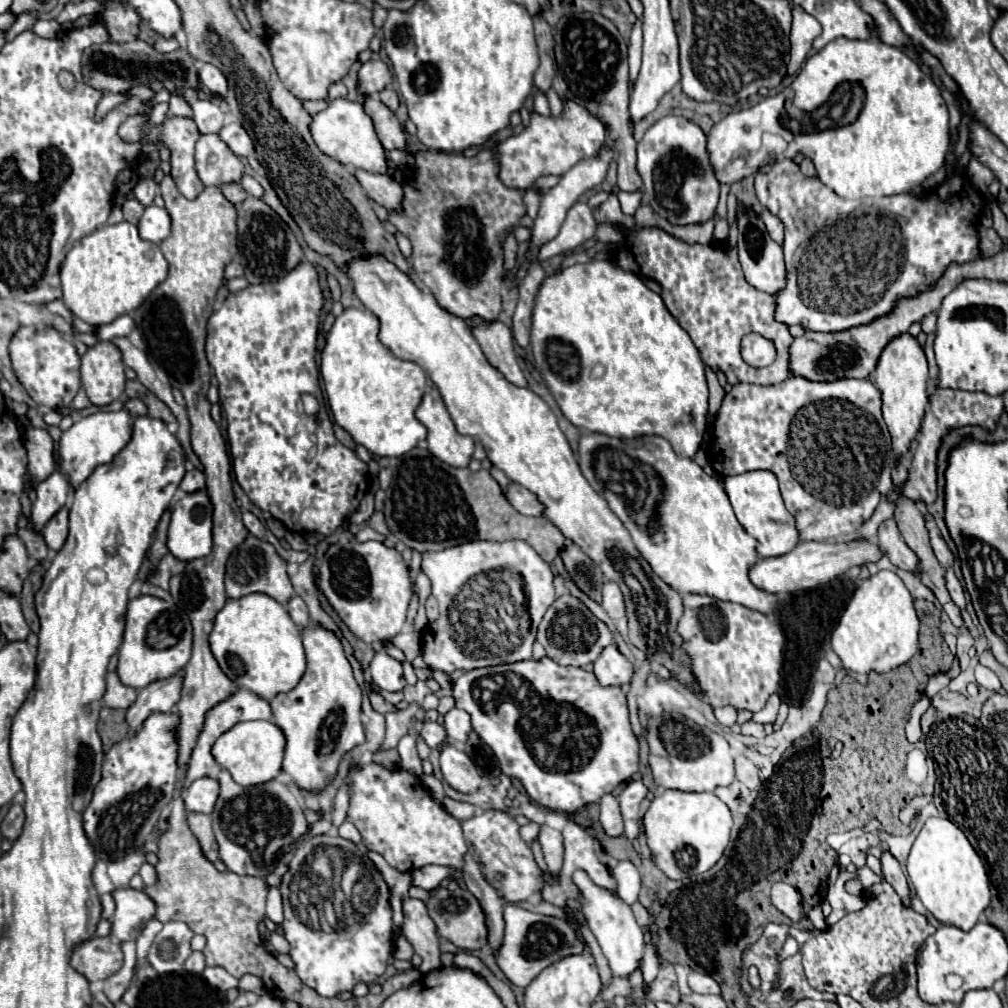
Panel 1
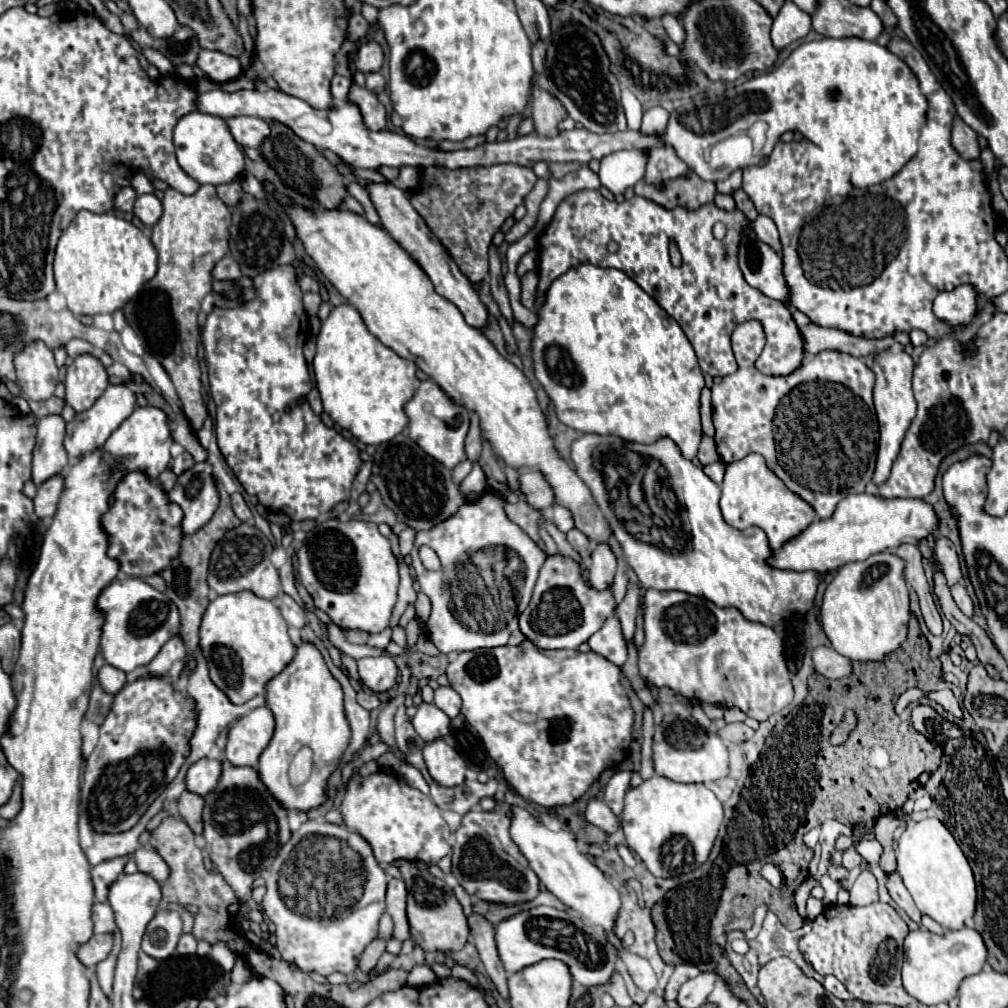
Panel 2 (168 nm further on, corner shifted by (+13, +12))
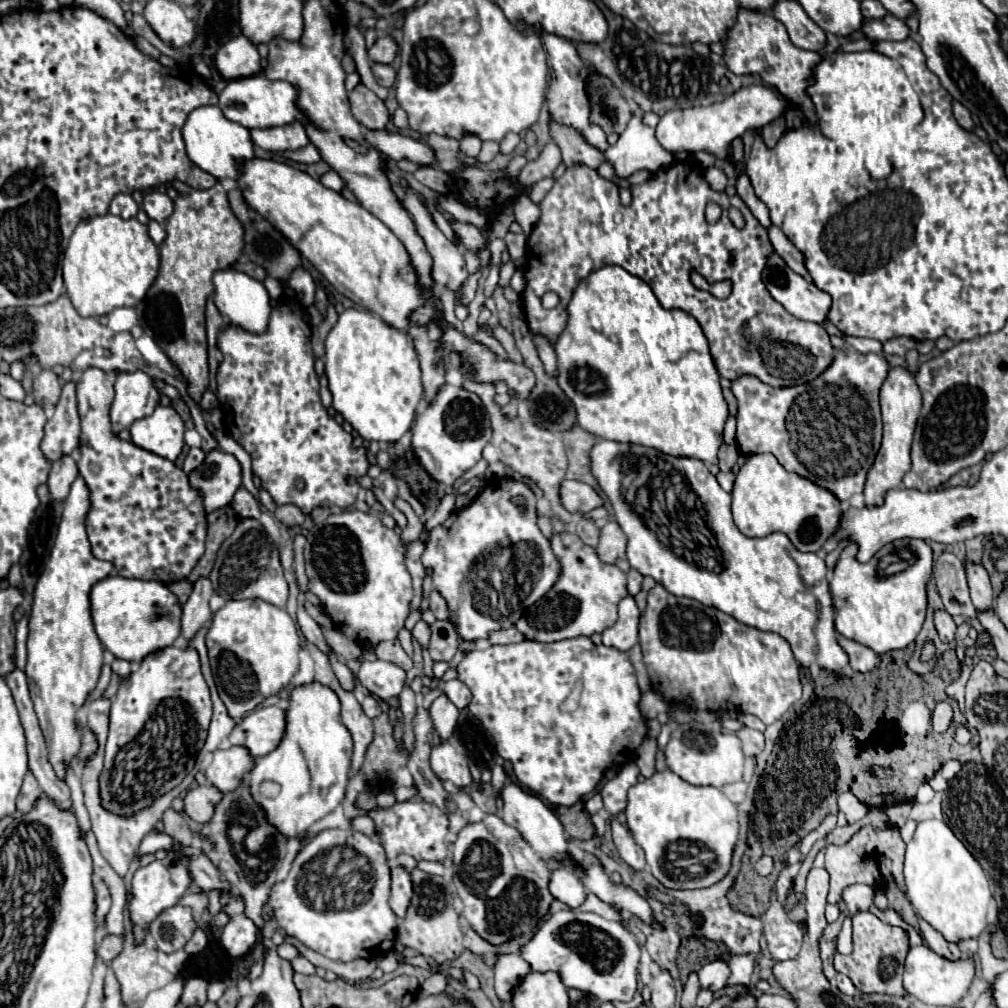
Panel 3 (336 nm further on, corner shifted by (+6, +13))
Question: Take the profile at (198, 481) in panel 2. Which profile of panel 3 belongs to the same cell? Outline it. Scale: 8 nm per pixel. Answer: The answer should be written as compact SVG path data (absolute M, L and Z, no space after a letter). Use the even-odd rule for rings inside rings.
M222 450L208 452L206 460L188 478L190 486L202 494L206 514L228 506L242 482L238 460Z

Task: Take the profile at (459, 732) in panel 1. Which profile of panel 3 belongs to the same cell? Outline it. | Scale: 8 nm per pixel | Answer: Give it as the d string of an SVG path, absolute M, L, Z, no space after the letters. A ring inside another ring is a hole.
M450 680L450 682L446 682L446 684L444 684L444 694L454 702L454 706L456 706L458 710L466 708L466 706L470 704L470 698L472 698L468 686L464 686L460 680Z

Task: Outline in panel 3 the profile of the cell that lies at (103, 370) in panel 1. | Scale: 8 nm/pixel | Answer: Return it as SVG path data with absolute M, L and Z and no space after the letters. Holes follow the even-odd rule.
M88 368L84 370L80 376L76 376L76 398L78 398L78 412L80 412L80 420L82 420L82 434L80 434L80 440L82 440L82 456L80 456L80 462L78 462L78 470L80 474L84 476L88 488L92 490L92 510L88 512L88 538L92 542L92 550L96 554L96 558L100 560L108 560L114 564L114 568L118 570L120 576L124 578L142 578L142 580L158 580L162 584L170 584L170 582L178 582L178 580L184 580L190 570L196 566L196 562L200 560L200 556L204 554L204 538L206 538L206 514L202 510L202 502L200 502L200 494L196 494L196 490L192 490L188 486L188 476L184 474L184 470L176 468L174 462L166 460L166 458L160 458L152 452L146 452L138 446L134 446L132 442L124 442L120 440L118 436L114 436L110 432L110 404L112 404L112 398L114 398L114 386L106 380L106 372L100 370L100 368Z

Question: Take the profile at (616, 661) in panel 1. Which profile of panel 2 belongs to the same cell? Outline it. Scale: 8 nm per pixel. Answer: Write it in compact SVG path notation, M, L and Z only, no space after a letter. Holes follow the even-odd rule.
M611 615L605 621L605 625L595 635L591 635L589 647L595 653L603 655L605 659L609 659L611 663L615 663L619 667L625 663L625 659L627 659L627 641L623 637L621 623L615 615Z

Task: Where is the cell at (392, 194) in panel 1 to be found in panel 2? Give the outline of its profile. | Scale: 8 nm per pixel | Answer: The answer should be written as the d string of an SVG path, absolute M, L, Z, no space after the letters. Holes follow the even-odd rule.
M371 183L367 187L371 201L375 203L375 209L379 213L381 225L383 229L409 253L409 257L427 273L427 277L433 281L435 291L439 295L443 295L445 299L449 299L463 315L463 319L473 325L473 327L483 327L487 325L487 307L481 303L475 287L469 283L469 279L465 279L465 275L459 271L457 263L453 263L453 259L449 259L449 255L445 255L445 247L441 247L441 243L437 243L437 237L429 231L427 223L421 219L421 215L413 209L413 205L409 203L409 195L401 189L397 189L393 183Z

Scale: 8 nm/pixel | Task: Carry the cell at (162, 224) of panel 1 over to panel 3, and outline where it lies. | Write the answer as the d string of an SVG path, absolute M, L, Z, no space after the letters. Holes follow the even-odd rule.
M148 192L144 194L142 208L150 220L156 220L158 224L166 224L168 216L172 214L172 200L162 192Z

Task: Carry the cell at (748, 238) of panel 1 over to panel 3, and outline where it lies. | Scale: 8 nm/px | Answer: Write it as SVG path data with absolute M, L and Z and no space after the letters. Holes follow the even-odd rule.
M770 254L762 272L762 282L776 302L780 302L792 316L822 324L830 306L828 294L818 290L804 276L794 274L778 254Z

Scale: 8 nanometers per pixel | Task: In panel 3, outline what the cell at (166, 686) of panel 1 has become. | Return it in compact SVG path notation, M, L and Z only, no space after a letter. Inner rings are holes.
M200 578L200 582L194 584L194 590L188 598L188 602L182 606L182 638L190 642L196 632L212 618L212 612L208 608L208 600L214 594L212 584L208 578Z

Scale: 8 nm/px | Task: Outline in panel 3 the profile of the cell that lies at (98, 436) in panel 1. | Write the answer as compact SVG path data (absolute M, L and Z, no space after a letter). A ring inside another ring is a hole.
M120 372L114 390L116 396L110 410L114 434L126 430L134 420L150 416L158 404L158 390L144 372Z

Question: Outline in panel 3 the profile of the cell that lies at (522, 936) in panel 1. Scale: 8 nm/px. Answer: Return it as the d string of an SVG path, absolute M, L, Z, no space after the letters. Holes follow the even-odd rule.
M570 908L550 914L550 918L546 918L534 936L520 948L520 956L530 964L532 970L556 970L568 988L590 992L602 1002L626 1002L632 1000L636 992L636 968L640 960L638 942L622 924L608 922L598 914L580 910L574 912Z

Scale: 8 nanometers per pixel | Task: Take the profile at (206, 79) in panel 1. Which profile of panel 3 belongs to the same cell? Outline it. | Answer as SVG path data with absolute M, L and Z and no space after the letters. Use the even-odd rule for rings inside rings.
M232 38L232 42L226 42L214 58L214 64L224 80L236 80L258 74L260 68L260 56L256 46L246 38Z

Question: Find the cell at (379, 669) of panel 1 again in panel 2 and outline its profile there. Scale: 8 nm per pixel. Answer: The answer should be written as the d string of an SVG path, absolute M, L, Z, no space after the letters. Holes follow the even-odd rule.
M363 657L357 661L359 679L373 693L385 693L397 683L397 665L391 657Z

